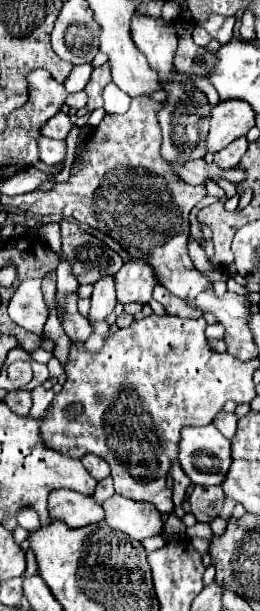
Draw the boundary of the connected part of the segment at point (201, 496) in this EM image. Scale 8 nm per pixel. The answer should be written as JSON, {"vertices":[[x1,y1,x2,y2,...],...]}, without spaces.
{"vertices":[[195,486,189,502,197,522,211,522,215,516,219,516,225,494,221,486]]}

